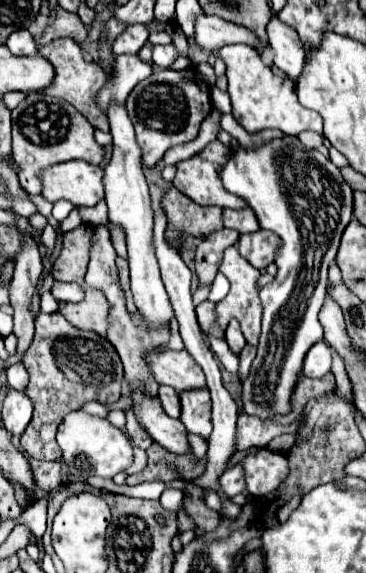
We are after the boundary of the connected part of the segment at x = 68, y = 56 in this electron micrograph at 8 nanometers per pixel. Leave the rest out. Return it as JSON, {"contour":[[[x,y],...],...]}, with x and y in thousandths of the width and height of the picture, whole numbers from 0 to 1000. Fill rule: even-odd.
{"contour":[[[156,66],[156,80],[150,77],[112,80],[107,94],[139,108],[139,115],[150,119],[150,136],[145,136],[139,150],[128,150],[123,157],[107,157],[101,164],[139,164],[139,168],[156,168],[156,171],[178,171],[189,182],[199,182],[249,213],[254,223],[298,230],[292,206],[260,185],[260,168],[265,168],[265,161],[276,157],[276,150],[292,140],[292,133],[276,122],[276,115],[260,112],[260,108],[232,108],[227,105],[227,87],[199,66]]]}

